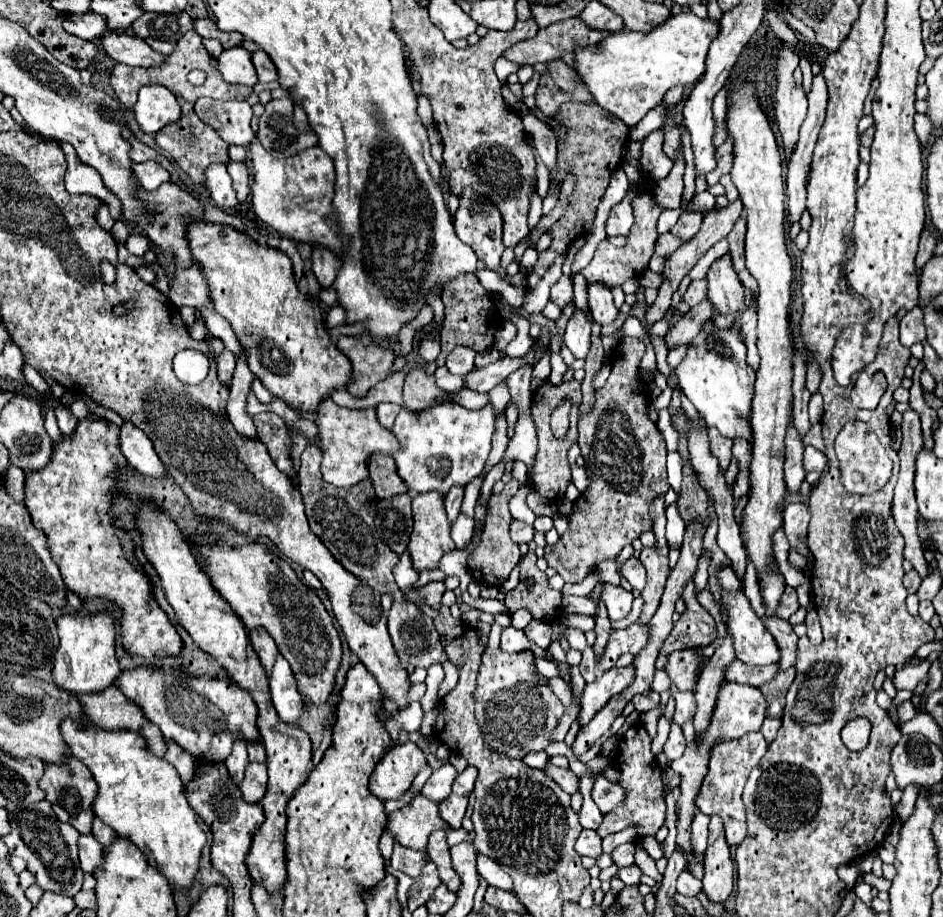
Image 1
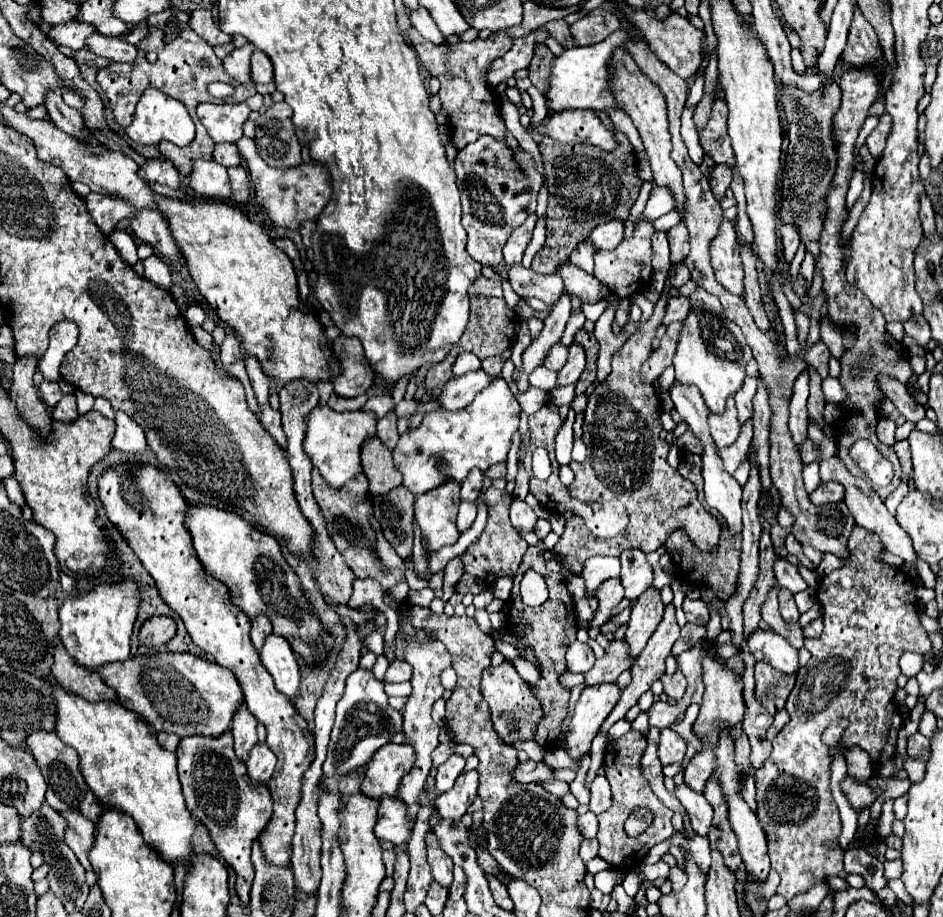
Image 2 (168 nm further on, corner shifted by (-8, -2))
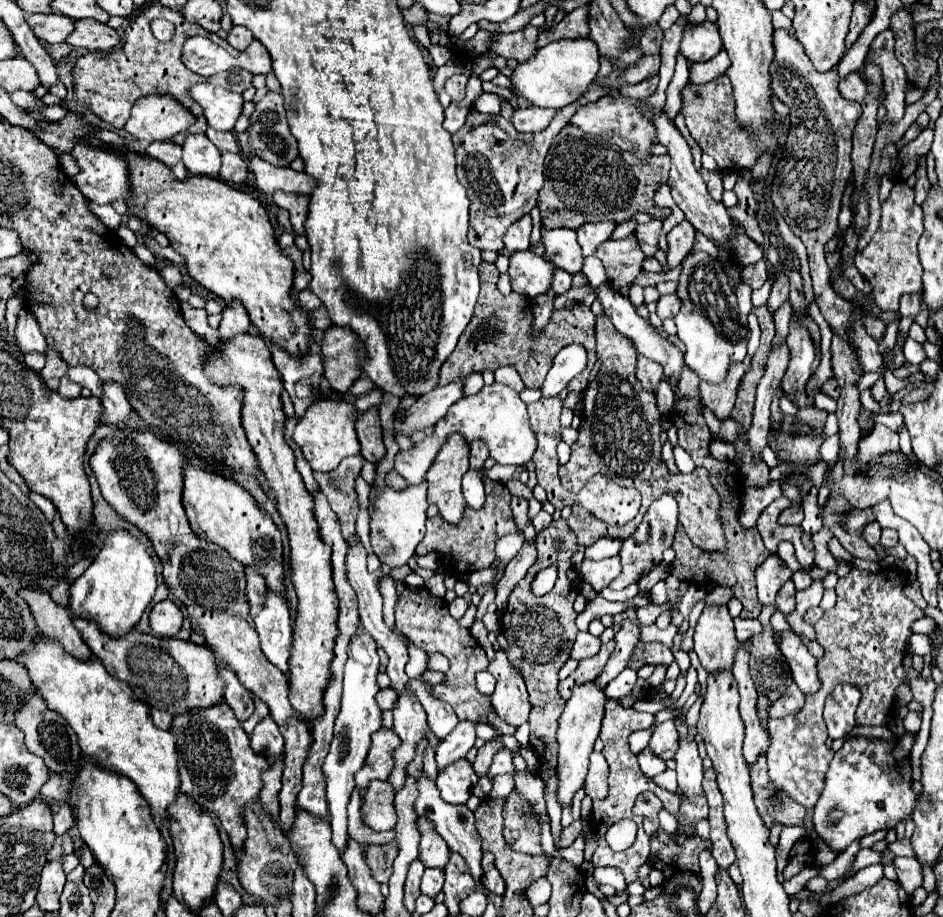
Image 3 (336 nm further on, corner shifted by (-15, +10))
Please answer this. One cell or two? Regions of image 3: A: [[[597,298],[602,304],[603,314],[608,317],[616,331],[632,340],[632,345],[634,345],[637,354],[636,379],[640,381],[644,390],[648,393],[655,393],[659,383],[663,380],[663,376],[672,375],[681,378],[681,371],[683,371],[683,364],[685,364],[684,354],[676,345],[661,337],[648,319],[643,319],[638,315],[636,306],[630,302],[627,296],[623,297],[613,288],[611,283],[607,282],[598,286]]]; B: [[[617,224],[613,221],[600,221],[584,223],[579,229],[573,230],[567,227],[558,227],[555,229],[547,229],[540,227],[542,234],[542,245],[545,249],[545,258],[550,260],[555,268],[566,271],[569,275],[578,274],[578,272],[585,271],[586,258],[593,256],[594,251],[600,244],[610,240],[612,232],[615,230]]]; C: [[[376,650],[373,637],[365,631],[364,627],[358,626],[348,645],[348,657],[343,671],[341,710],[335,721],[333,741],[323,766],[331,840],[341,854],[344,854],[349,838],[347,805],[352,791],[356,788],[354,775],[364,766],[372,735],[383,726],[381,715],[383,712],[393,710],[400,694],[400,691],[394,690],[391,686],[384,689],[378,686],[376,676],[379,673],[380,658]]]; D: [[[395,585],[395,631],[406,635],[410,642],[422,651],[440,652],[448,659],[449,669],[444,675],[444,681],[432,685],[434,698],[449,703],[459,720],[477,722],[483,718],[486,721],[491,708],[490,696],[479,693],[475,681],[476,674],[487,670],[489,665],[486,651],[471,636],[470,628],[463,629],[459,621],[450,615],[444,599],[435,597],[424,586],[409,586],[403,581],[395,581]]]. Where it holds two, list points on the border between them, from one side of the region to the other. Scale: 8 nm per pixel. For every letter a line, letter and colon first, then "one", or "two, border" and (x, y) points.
A: two, border (637, 356), (643, 355), (656, 362), (664, 375)
B: two, border (575, 230), (577, 242), (585, 258)
C: two, border (380, 687), (375, 693), (375, 702), (382, 712)
D: one

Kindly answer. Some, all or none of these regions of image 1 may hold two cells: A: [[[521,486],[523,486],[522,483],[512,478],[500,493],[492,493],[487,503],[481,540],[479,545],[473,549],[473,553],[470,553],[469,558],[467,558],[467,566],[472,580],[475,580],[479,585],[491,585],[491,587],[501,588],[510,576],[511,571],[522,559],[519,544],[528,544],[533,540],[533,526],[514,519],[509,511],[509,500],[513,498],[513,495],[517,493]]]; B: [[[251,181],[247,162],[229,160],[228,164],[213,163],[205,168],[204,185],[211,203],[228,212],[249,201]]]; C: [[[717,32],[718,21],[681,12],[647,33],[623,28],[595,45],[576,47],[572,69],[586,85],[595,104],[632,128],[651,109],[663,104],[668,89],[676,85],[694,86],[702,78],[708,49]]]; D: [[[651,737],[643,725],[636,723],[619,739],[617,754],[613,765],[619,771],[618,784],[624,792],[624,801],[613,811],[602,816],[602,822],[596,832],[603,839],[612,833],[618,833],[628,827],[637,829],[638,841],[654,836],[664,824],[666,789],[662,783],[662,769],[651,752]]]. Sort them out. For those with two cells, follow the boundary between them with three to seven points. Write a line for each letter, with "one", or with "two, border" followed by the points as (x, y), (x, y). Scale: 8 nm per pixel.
A: two, border (513, 517), (508, 526), (508, 533), (518, 544)
B: two, border (226, 164), (226, 171), (231, 179), (235, 196), (241, 203)
C: one
D: one

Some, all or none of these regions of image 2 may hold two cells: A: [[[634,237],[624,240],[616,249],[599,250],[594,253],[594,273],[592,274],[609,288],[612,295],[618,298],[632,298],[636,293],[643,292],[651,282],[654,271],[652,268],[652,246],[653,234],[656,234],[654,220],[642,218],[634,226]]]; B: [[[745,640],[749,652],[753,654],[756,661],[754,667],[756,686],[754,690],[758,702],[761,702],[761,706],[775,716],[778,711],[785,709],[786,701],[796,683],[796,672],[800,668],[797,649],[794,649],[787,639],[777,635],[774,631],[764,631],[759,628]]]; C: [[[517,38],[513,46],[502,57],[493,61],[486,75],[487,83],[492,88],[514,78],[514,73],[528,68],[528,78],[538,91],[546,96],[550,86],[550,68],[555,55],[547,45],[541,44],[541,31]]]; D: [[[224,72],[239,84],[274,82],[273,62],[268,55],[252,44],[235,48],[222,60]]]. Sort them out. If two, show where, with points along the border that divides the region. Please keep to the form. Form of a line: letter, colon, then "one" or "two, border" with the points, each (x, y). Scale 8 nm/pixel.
A: one
B: two, border (756, 662), (765, 662), (785, 673), (795, 673)
C: two, border (540, 44), (535, 47), (528, 68)
D: two, border (254, 48), (249, 59), (249, 73), (254, 83)

